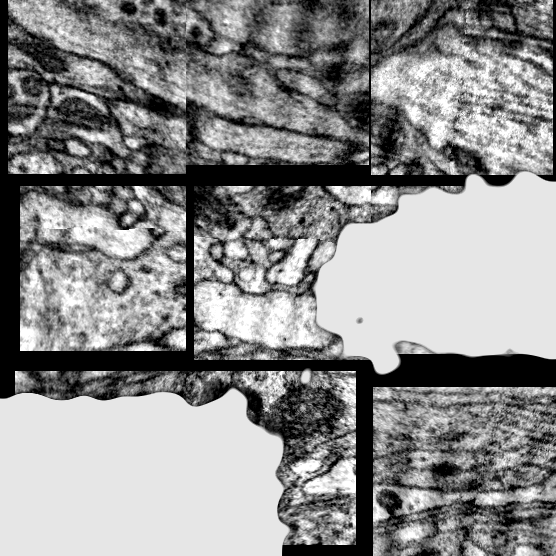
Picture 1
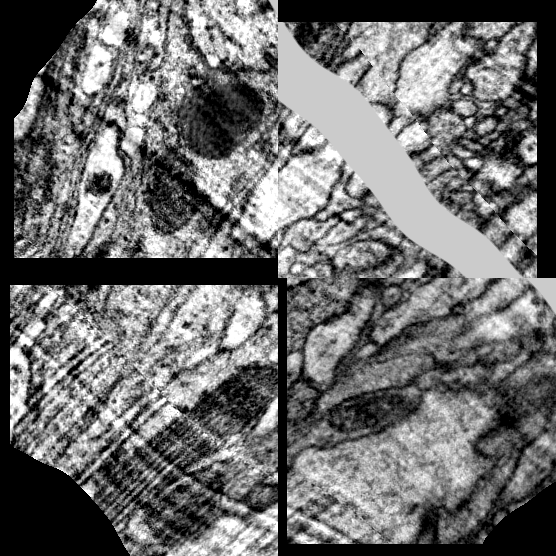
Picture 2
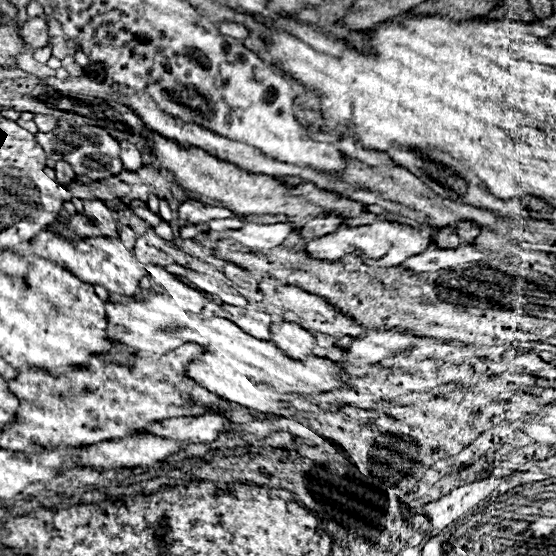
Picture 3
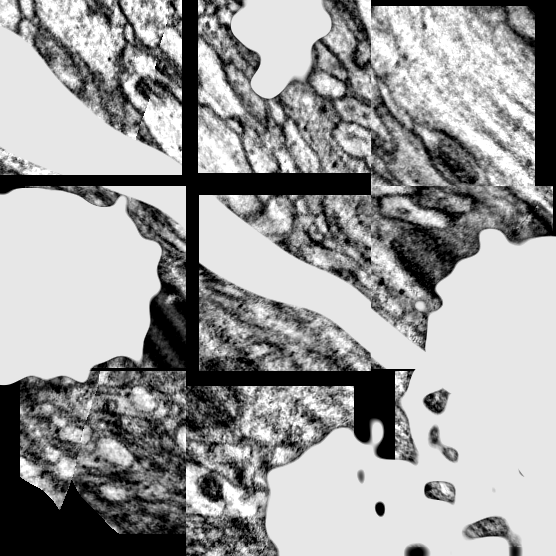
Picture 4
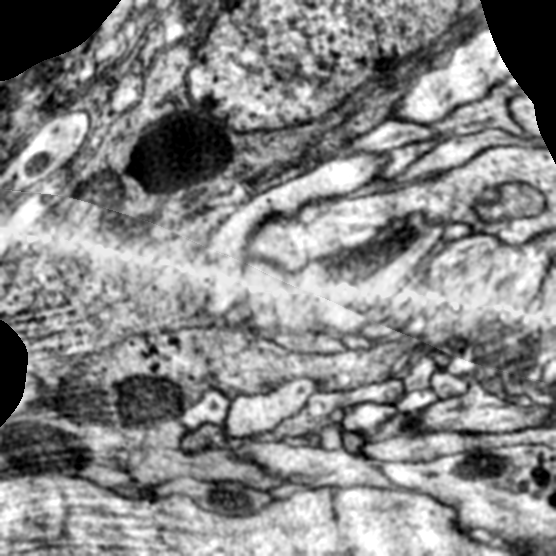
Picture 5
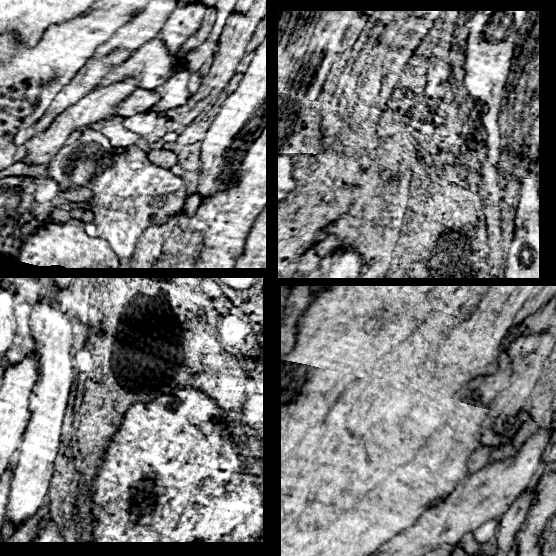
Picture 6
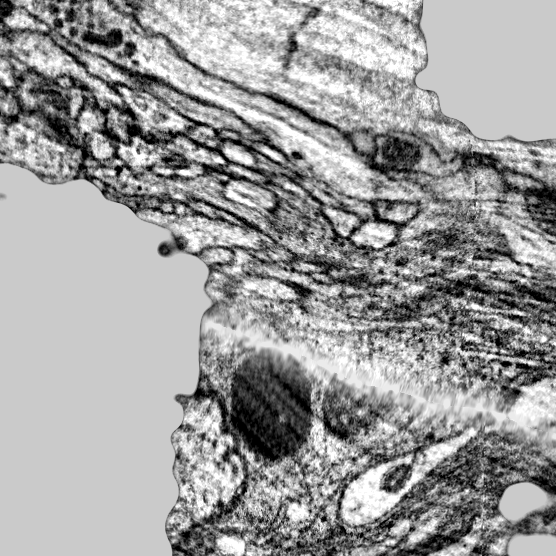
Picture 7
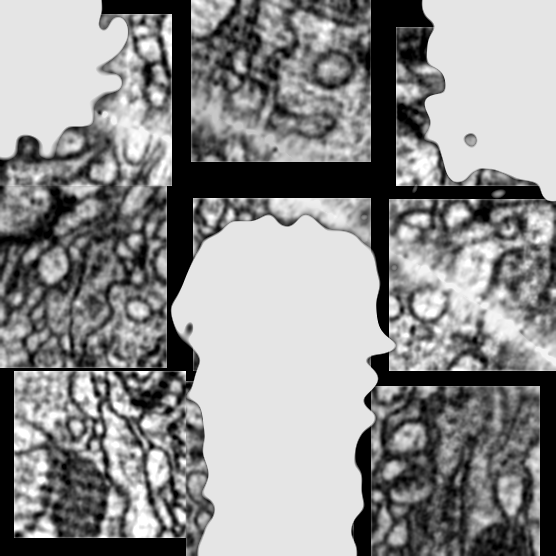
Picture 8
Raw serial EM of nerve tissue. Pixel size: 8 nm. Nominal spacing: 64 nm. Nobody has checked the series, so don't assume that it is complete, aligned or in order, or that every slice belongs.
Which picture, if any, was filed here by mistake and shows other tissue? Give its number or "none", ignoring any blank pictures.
8

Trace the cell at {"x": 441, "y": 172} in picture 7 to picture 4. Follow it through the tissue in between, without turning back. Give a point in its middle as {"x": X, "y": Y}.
{"x": 453, "y": 161}

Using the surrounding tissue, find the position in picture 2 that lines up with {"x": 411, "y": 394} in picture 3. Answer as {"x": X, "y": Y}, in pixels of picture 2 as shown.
{"x": 195, "y": 293}

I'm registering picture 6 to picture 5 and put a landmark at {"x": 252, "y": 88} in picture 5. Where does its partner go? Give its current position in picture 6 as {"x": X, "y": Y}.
{"x": 162, "y": 447}

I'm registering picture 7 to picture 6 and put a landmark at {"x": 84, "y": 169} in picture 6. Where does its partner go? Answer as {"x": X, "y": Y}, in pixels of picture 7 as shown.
{"x": 35, "y": 110}

